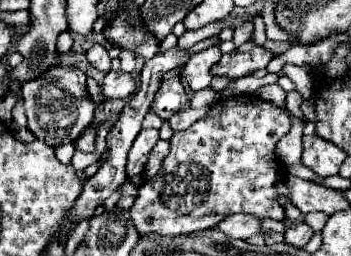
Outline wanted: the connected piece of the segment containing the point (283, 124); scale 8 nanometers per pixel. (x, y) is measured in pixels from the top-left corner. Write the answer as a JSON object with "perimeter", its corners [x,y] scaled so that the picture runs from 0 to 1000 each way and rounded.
{"perimeter":[[[687,367],[687,375],[658,375],[658,383],[635,383],[635,391],[618,391],[584,461],[561,469],[556,484],[544,484],[538,500],[516,508],[516,516],[499,516],[493,539],[487,539],[487,594],[476,602],[476,617],[464,625],[464,648],[459,664],[442,680],[442,695],[419,703],[402,734],[396,734],[396,758],[390,758],[390,781],[385,797],[373,805],[373,859],[379,859],[379,883],[385,898],[396,906],[396,922],[425,922],[425,914],[459,914],[459,922],[516,922],[516,914],[544,914],[544,906],[561,906],[561,898],[590,898],[590,891],[607,891],[618,883],[618,867],[630,867],[641,844],[658,844],[658,836],[721,836],[721,844],[738,844],[738,852],[778,852],[778,859],[806,859],[812,852],[812,828],[806,813],[789,797],[789,742],[778,734],[783,703],[806,703],[806,641],[795,633],[795,617],[783,609],[783,563],[801,531],[812,531],[823,516],[823,438],[812,438],[806,422],[789,422],[783,406],[761,398],[761,391],[744,391],[738,375],[726,367]]]}

